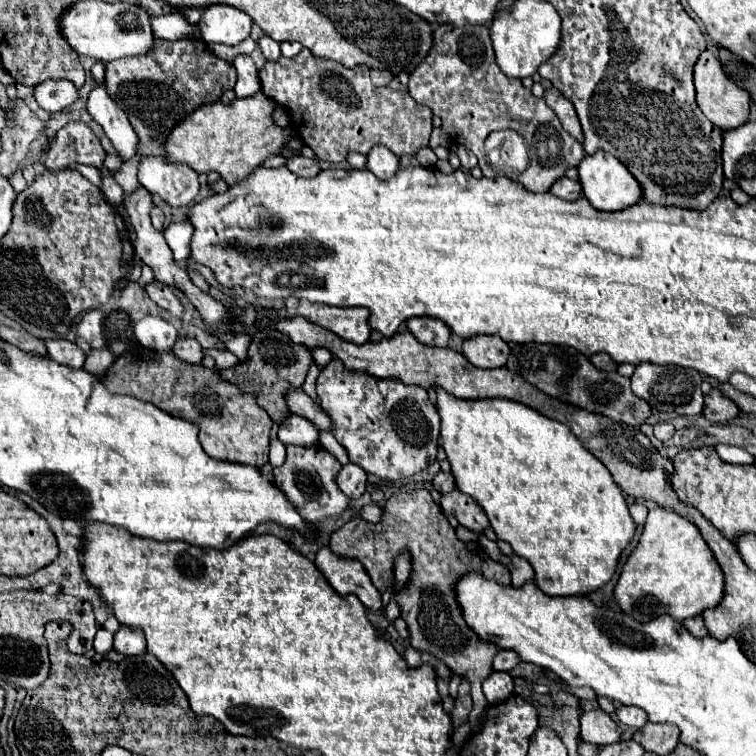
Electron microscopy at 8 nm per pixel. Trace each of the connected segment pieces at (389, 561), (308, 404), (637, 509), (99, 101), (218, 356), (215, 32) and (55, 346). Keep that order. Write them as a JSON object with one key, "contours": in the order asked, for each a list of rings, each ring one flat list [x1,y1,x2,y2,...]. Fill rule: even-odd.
{"contours":[[[429,490,393,494,383,506,381,522,369,524,361,516,355,516,341,530,331,534,329,546,331,552,337,554,339,558,359,560,379,592,391,588,393,558,403,548,409,548,413,558,411,582,403,592,395,594,393,598,401,606,403,612,401,618,409,624,411,646,419,652,433,654,435,658,445,662,453,674,461,674,471,682,473,710,469,714,469,724,471,724,471,734,475,734,485,718,483,712,489,706,487,698,481,692,481,682,493,672,491,662,497,654,497,646,489,646,489,642,481,642,481,638,477,638,469,630,469,626,465,626,465,620,461,618,461,608,457,606,455,600,455,582,457,576,477,570,485,578,493,578,499,584,511,584,509,570,499,562,485,558,485,550,477,542,461,542,455,534,455,528,447,522,443,510,431,498],[471,562,481,562,481,564,479,568,473,568]],[[289,388,285,392,285,402,287,402,289,412,299,414,299,416,311,420,319,430,329,430,329,416,301,388]],[[633,504,629,510,631,510,631,516,633,516,635,524,637,524,637,530,641,532,641,528,645,524,645,518,647,518,647,508,643,504]],[[97,84,87,98,87,112,89,116,103,126,105,134,113,142,113,146,119,150,119,156,123,160,129,160,135,156,137,150,137,134,131,128,127,114,115,104,115,100,107,94,105,84]],[[205,350,205,356,211,356,215,358,217,362,217,370,223,370,223,368,233,368,239,364,237,356,231,354,229,350]],[[215,4,207,6,207,10,201,12,201,34,207,44,219,42,219,44,241,44,245,38,249,38,253,20,227,4]],[[45,340,45,346,49,350,49,356,65,366,81,368,85,362,85,352,69,340]]]}

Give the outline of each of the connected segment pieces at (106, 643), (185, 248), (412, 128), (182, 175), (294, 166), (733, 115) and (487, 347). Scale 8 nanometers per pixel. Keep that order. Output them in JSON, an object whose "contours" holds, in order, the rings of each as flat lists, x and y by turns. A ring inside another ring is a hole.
{"contours":[[[99,628,95,634,95,652,103,654,103,652,111,650,111,646,113,646,113,634,107,632,105,628]],[[177,222,165,230,165,240,167,240,169,248,173,250,175,262,179,266,185,266,189,260,191,238,193,238,193,224,191,222]],[[303,48,293,58,279,56,277,60,265,62,259,76,261,76,261,90,275,104,285,106,285,110,289,110,289,124,299,134,303,144,309,146,319,160,343,162,345,154,349,154,349,152,367,154,377,144,387,146,395,156,403,156,403,154,413,156,413,154,417,154,419,148,429,146,429,136,433,130,431,108,417,104,405,90,375,88,369,80,367,66,357,66,353,70,347,70,339,62,313,58,313,54,309,54,309,50]],[[149,156,141,160,139,182,151,194,159,194,173,208,189,206,199,192,195,170,185,164,167,164,161,156]],[[293,156,293,158,285,158,285,160,287,160,285,166,293,174,299,174,299,176,315,176,321,170,317,160,311,160,311,158,305,158,305,156]],[[705,50,697,64,695,64,695,88,697,88,697,104,701,108,701,112,721,130,731,130,737,128,741,124,745,124,749,120,749,106,751,106,751,98,749,92,739,88,737,84,733,84,725,74,723,68,719,64,719,60]],[[483,334,483,336,473,336,463,342,463,354,473,362,473,366,481,368,497,368,505,366,511,348,507,346,505,340,497,334]]]}

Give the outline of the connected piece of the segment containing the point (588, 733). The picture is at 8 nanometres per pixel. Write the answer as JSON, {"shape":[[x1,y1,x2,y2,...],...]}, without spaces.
{"shape":[[600,708,581,714,583,742,605,746,621,740,621,730,611,716]]}

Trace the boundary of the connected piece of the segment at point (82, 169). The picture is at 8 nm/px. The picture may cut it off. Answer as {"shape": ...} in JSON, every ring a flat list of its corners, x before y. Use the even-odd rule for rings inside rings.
{"shape":[[77,164,77,166,75,166,75,169,79,171,81,174,83,174,83,176,85,176,86,178,89,178,89,181,93,185,97,186,98,188,101,187,102,178,99,169,92,166,86,166,83,164]]}

